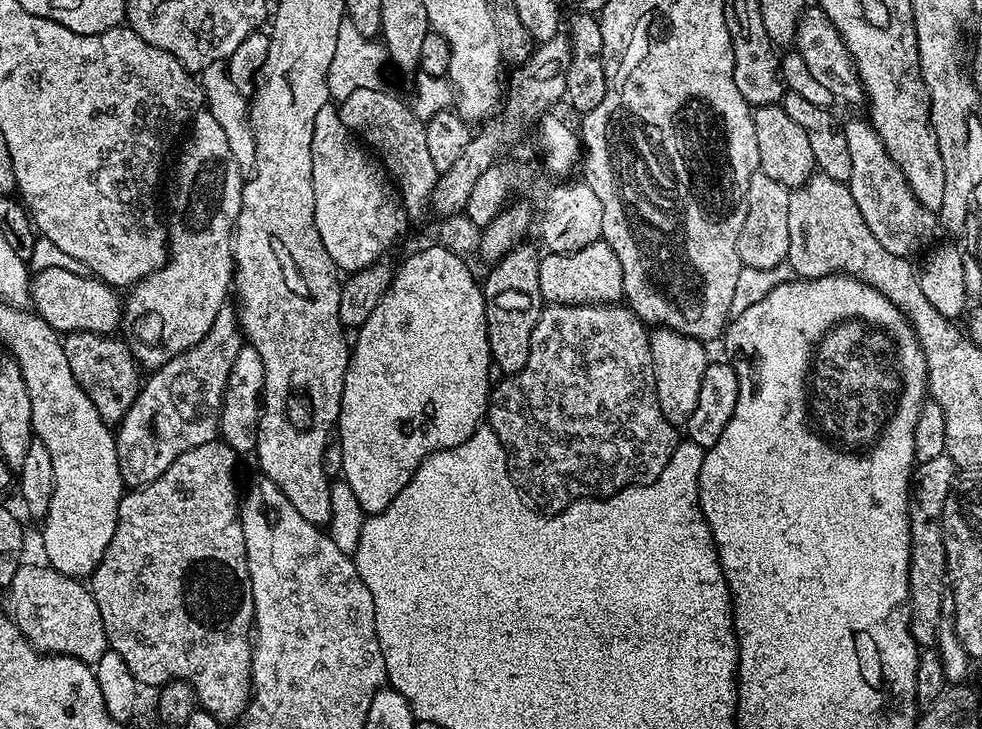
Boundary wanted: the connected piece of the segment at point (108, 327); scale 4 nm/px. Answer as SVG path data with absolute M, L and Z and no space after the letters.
M50 267L37 271L31 279L31 305L50 327L59 334L70 332L115 333L122 324L122 296L111 284L89 274L72 274L69 270Z

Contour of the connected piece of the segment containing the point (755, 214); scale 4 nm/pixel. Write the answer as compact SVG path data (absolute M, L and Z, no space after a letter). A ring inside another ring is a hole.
M757 170L750 178L750 190L746 194L748 209L746 222L742 222L742 234L738 234L738 258L745 268L770 270L785 263L790 250L790 190L780 182L774 182L766 173Z

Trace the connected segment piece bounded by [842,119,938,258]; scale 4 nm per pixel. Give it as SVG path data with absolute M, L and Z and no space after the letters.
M845 119L842 127L846 134L846 146L850 146L850 178L847 186L850 194L854 194L854 203L858 205L866 226L870 226L870 234L874 234L874 238L878 238L878 243L890 250L890 254L912 258L915 252L923 253L933 243L932 235L938 232L937 213L918 202L902 170L894 158L890 158L886 146L867 119Z

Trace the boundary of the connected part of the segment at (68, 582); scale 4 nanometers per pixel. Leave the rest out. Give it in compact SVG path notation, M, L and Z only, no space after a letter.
M21 563L10 589L10 612L16 625L36 651L73 656L89 666L95 666L102 654L109 651L109 646L106 630L102 626L102 614L98 610L98 602L94 602L91 587L51 566L28 563Z

